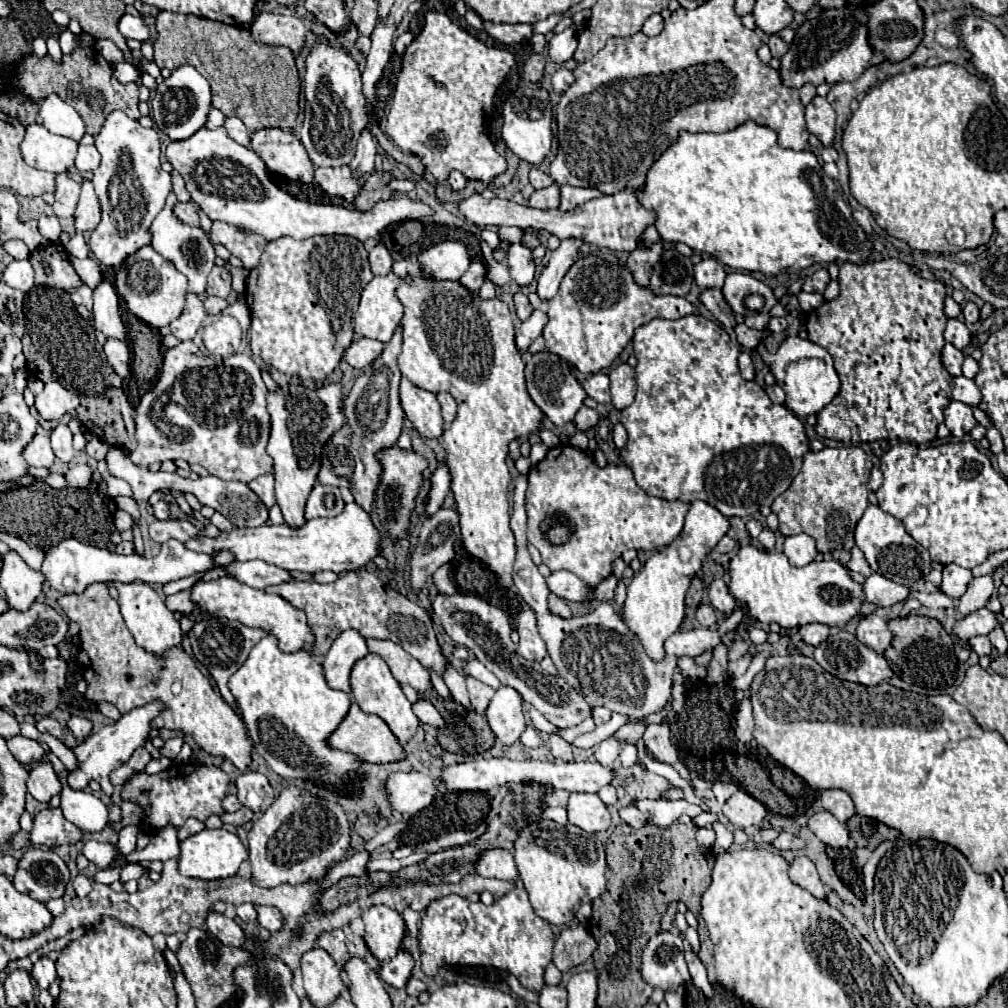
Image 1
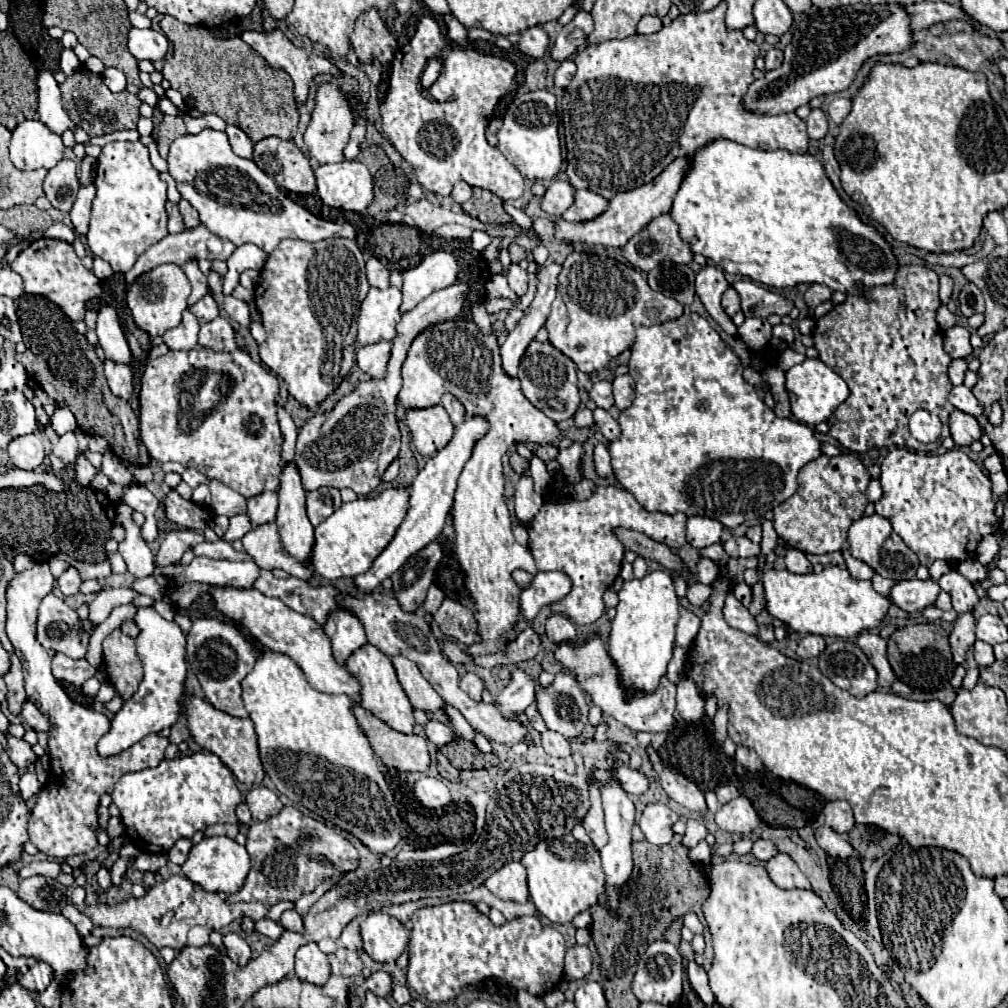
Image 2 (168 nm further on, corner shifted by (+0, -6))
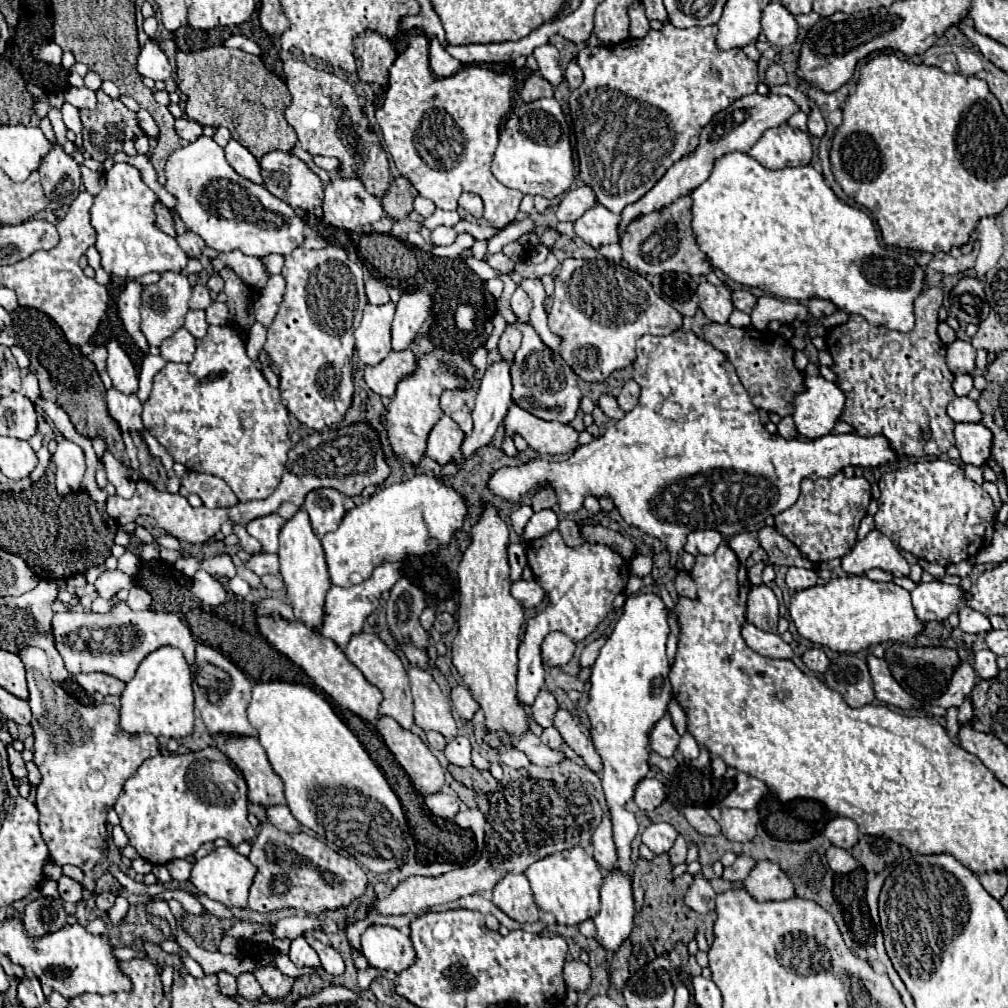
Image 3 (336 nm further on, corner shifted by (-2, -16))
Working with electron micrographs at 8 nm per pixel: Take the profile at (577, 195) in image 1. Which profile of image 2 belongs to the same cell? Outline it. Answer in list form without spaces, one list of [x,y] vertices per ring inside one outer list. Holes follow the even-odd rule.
[[[577,190],[575,202],[571,208],[565,210],[563,218],[567,222],[589,222],[603,214],[607,210],[607,200],[601,198],[599,194],[593,194],[591,190]]]

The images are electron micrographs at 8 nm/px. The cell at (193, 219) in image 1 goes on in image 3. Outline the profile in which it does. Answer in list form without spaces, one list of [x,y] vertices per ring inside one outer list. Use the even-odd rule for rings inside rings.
[[[159,202],[159,204],[155,206],[155,212],[157,212],[157,224],[159,224],[159,228],[161,228],[165,234],[169,234],[169,236],[175,238],[177,232],[175,232],[175,224],[173,224],[173,216],[171,216],[169,208]]]

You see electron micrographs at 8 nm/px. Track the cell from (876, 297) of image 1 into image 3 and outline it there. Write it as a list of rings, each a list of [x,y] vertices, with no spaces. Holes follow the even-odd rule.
[[[925,286],[915,300],[915,328],[911,332],[891,332],[883,326],[871,326],[863,316],[851,314],[845,324],[829,328],[825,332],[827,352],[833,358],[831,370],[837,374],[837,386],[845,392],[847,402],[841,414],[841,422],[847,422],[855,428],[859,436],[885,436],[889,446],[903,456],[941,456],[951,446],[955,446],[953,426],[955,422],[947,416],[947,404],[955,398],[951,388],[953,374],[945,364],[947,346],[937,336],[937,310],[943,302],[941,288]],[[923,428],[931,430],[931,440],[921,440],[919,434]]]

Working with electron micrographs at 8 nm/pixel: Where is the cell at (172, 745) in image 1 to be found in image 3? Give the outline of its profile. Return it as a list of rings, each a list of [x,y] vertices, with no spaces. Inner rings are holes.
[[[25,646],[19,650],[19,658],[23,660],[29,684],[29,706],[33,712],[33,736],[35,736],[35,758],[33,762],[41,770],[41,784],[37,786],[37,810],[39,810],[39,830],[43,842],[49,848],[49,860],[65,866],[73,864],[81,868],[85,874],[93,870],[93,866],[103,858],[107,846],[107,812],[115,804],[123,784],[131,778],[137,768],[151,756],[161,754],[161,744],[155,736],[127,736],[119,724],[119,710],[113,704],[101,706],[81,706],[75,702],[59,684],[55,684],[49,676],[49,660],[41,648]]]

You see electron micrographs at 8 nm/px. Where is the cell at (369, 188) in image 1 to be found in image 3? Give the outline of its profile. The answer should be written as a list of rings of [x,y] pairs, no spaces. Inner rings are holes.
[[[397,176],[391,180],[389,190],[381,198],[383,210],[391,220],[403,220],[413,210],[413,200],[417,196],[417,190],[411,186],[411,182],[403,176]]]

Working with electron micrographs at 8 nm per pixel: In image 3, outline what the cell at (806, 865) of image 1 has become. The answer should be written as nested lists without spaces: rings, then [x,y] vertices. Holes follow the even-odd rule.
[[[761,860],[751,874],[745,878],[743,886],[757,900],[787,900],[795,896],[795,884],[781,870],[779,864]]]

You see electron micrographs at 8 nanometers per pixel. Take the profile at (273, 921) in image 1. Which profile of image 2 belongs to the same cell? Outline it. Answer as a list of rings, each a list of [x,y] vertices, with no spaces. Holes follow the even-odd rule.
[[[285,910],[279,918],[279,922],[287,928],[287,930],[293,930],[293,932],[303,932],[305,926],[303,926],[303,918],[295,912],[295,910]]]

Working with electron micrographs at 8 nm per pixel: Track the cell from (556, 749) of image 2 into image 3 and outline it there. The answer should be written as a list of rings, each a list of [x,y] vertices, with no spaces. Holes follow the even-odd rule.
[[[553,726],[543,730],[543,734],[541,734],[541,742],[543,742],[545,746],[549,746],[551,750],[561,750],[561,746],[563,746],[563,738],[561,738],[561,734],[559,734]]]

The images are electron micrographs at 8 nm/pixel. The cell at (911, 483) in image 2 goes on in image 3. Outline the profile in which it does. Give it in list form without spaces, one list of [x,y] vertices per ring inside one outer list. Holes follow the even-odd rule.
[[[911,462],[885,472],[879,480],[879,488],[879,512],[873,516],[875,528],[889,536],[899,550],[939,566],[957,564],[983,550],[985,530],[995,506],[979,484],[965,478],[965,470],[957,462]]]

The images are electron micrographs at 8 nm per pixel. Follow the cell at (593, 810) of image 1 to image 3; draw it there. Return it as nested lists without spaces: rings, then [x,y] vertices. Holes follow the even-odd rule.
[[[603,816],[601,824],[597,826],[593,838],[591,838],[591,846],[593,846],[593,856],[595,860],[605,868],[613,868],[615,866],[615,844],[613,844],[613,834],[611,834],[611,820],[609,816]]]

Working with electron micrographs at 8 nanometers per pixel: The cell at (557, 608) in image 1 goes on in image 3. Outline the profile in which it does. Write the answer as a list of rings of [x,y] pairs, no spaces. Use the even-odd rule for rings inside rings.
[[[549,632],[541,644],[543,664],[549,666],[563,666],[573,658],[573,654],[575,654],[575,642],[563,632]]]

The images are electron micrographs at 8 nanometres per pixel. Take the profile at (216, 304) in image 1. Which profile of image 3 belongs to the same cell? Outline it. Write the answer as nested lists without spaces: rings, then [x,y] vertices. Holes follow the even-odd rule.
[[[189,310],[187,318],[185,318],[185,328],[195,336],[195,338],[203,338],[207,334],[207,320],[205,320],[205,310]]]

